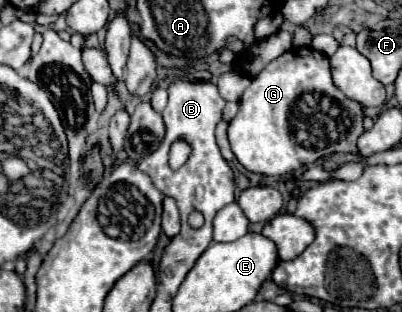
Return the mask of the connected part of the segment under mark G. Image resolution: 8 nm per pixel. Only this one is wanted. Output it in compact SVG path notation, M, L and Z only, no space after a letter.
M311 49L287 51L281 57L273 59L243 91L239 101L239 113L229 123L227 135L231 143L231 151L237 161L253 173L261 175L285 175L301 169L303 165L315 163L325 155L333 153L355 153L357 139L363 133L363 111L359 103L347 99L331 81L329 59Z

